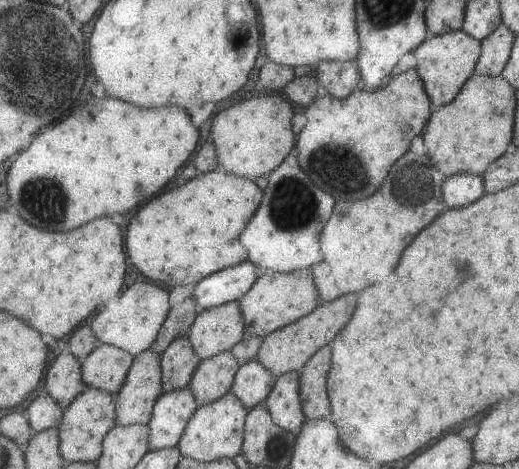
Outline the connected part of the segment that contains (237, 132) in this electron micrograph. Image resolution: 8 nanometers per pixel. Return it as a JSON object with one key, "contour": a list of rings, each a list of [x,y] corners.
{"contour":[[[276,94],[255,96],[219,111],[210,123],[210,138],[215,142],[223,170],[256,180],[270,175],[286,160],[296,141],[292,128],[294,106]]]}

